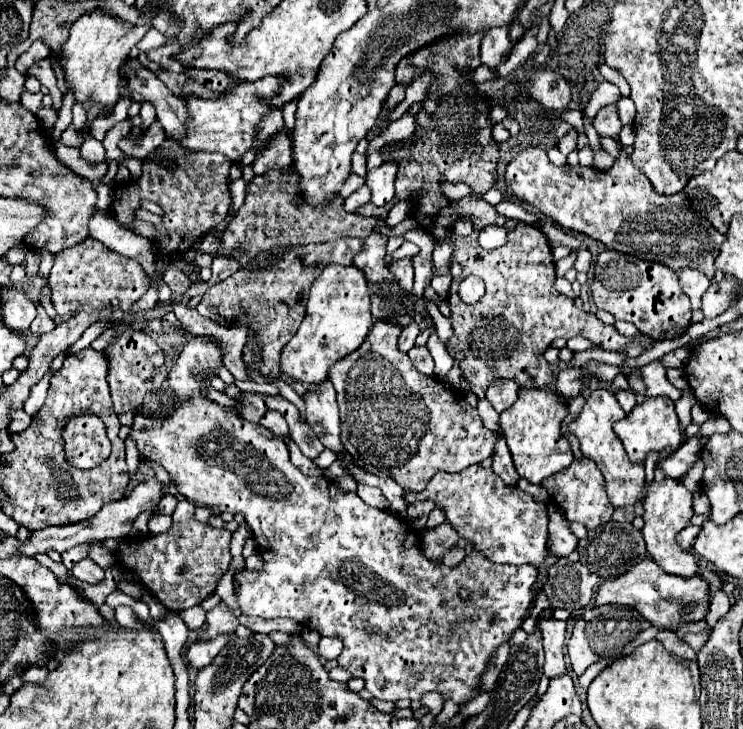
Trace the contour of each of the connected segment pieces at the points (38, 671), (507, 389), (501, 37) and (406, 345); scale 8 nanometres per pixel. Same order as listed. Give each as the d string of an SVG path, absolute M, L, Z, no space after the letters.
M43 666L43 668L27 668L27 672L21 674L21 680L23 680L23 684L39 684L39 686L43 686L47 682L47 674L49 674L47 666Z
M497 378L489 384L487 388L487 398L491 400L491 404L495 406L495 410L503 412L507 410L515 400L517 400L517 394L519 394L521 386L515 382L515 380L507 380L507 378Z
M509 24L501 28L491 28L487 36L482 39L480 46L480 60L491 72L497 70L497 66L503 62L503 54L507 56L511 52L513 44L509 38Z
M409 324L409 326L401 332L401 336L399 336L399 350L401 350L401 352L409 352L409 350L415 346L417 334L419 334L419 326Z

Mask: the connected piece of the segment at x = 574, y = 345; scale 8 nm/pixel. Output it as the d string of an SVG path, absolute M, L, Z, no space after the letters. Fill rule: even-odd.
M571 338L571 340L567 340L567 348L569 348L571 352L581 352L581 350L595 350L595 348L599 348L599 346L593 344L593 342L587 340L587 338Z

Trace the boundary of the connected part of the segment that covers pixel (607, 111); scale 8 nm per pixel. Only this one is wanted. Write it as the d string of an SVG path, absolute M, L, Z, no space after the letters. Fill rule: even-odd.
M613 104L605 106L605 108L601 108L597 112L597 116L593 120L593 126L599 132L599 136L603 136L603 138L617 138L619 132L621 132L621 128L623 128L623 124L621 124L621 120L619 120Z

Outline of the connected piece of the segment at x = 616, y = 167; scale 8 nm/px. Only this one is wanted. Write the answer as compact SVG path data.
M527 146L519 150L511 162L505 168L505 190L511 198L525 202L527 206L539 210L545 218L553 218L563 228L571 228L577 232L583 232L605 246L633 254L643 260L661 262L669 266L671 270L679 268L697 268L707 278L713 278L713 260L715 252L719 252L719 244L723 244L723 234L719 234L707 220L703 220L697 212L691 210L683 194L673 196L659 196L653 192L651 182L635 168L629 160L629 156L623 152L609 170L595 170L595 168L583 168L583 166L555 166L549 162L545 150L541 146Z

